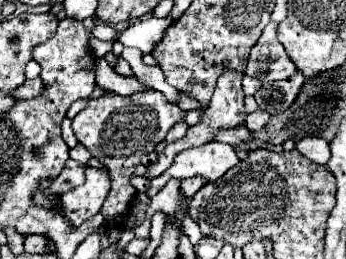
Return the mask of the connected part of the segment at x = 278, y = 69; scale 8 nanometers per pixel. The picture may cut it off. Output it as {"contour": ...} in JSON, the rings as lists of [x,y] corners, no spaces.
{"contour":[[[270,22],[258,42],[254,44],[250,58],[248,58],[248,76],[256,76],[258,80],[266,82],[276,82],[276,80],[286,80],[298,72],[294,68],[294,62],[286,54],[284,46],[276,38],[276,22]]]}

